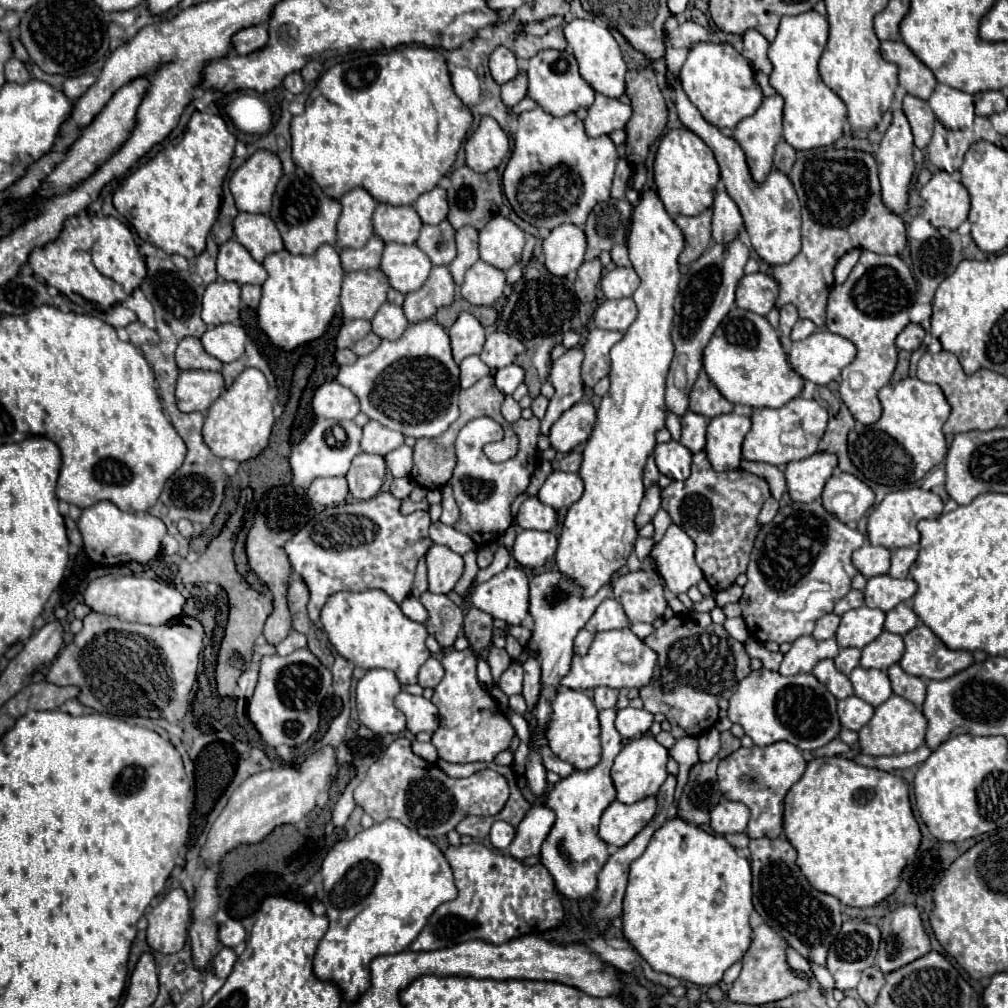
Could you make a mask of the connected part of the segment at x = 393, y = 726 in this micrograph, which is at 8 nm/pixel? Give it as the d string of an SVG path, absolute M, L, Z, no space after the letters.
M367 670L357 682L357 714L359 722L375 734L399 734L407 720L395 706L401 684L391 670Z

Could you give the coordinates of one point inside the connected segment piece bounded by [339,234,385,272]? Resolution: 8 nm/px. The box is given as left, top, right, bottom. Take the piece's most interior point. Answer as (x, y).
(369, 256)

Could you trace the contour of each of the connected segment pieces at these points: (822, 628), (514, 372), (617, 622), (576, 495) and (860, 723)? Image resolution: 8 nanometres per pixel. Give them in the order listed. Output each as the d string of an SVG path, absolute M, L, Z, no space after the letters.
M825 614L823 618L819 618L817 620L817 626L815 626L815 630L813 630L813 638L815 640L829 640L829 638L835 638L835 632L837 632L837 628L839 628L839 616L837 614Z
M511 364L511 366L497 370L495 384L503 394L513 394L513 390L523 382L523 378L525 378L523 368L519 368L517 364Z
M605 598L595 614L589 618L589 622L585 624L585 628L591 632L591 634L597 634L597 632L603 632L603 630L615 630L615 628L625 628L629 626L629 620L621 608L621 604L613 598Z
M553 470L551 476L545 480L543 488L539 490L537 498L553 506L555 510L559 508L569 508L583 496L583 480L579 474L569 474L561 470Z
M851 696L845 700L839 700L837 704L837 712L839 712L839 720L845 728L849 730L861 730L871 718L873 718L873 706L867 704L865 700Z

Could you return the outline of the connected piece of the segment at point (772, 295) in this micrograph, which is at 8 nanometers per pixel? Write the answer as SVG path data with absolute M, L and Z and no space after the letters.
M763 272L743 276L739 280L737 292L735 292L739 308L745 308L745 310L761 314L761 316L765 316L773 308L777 294L779 294L777 282Z

